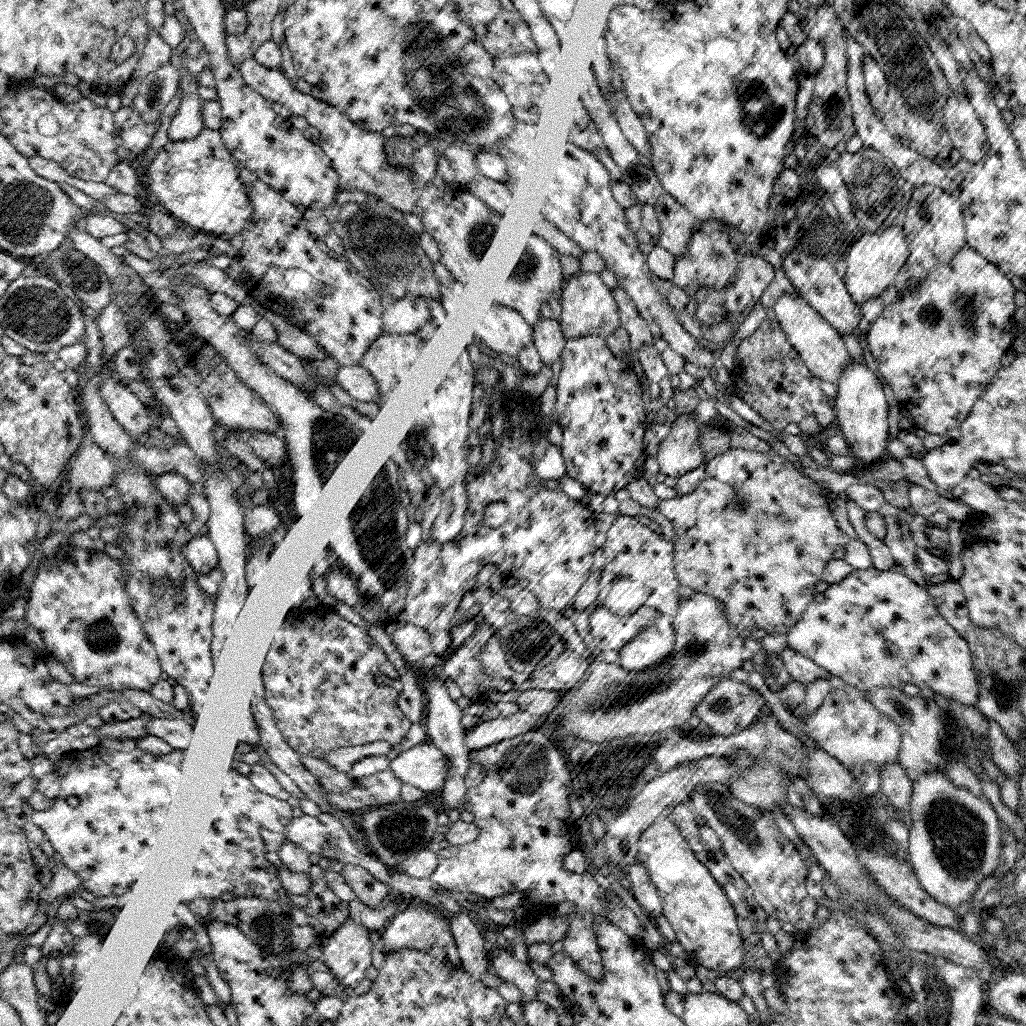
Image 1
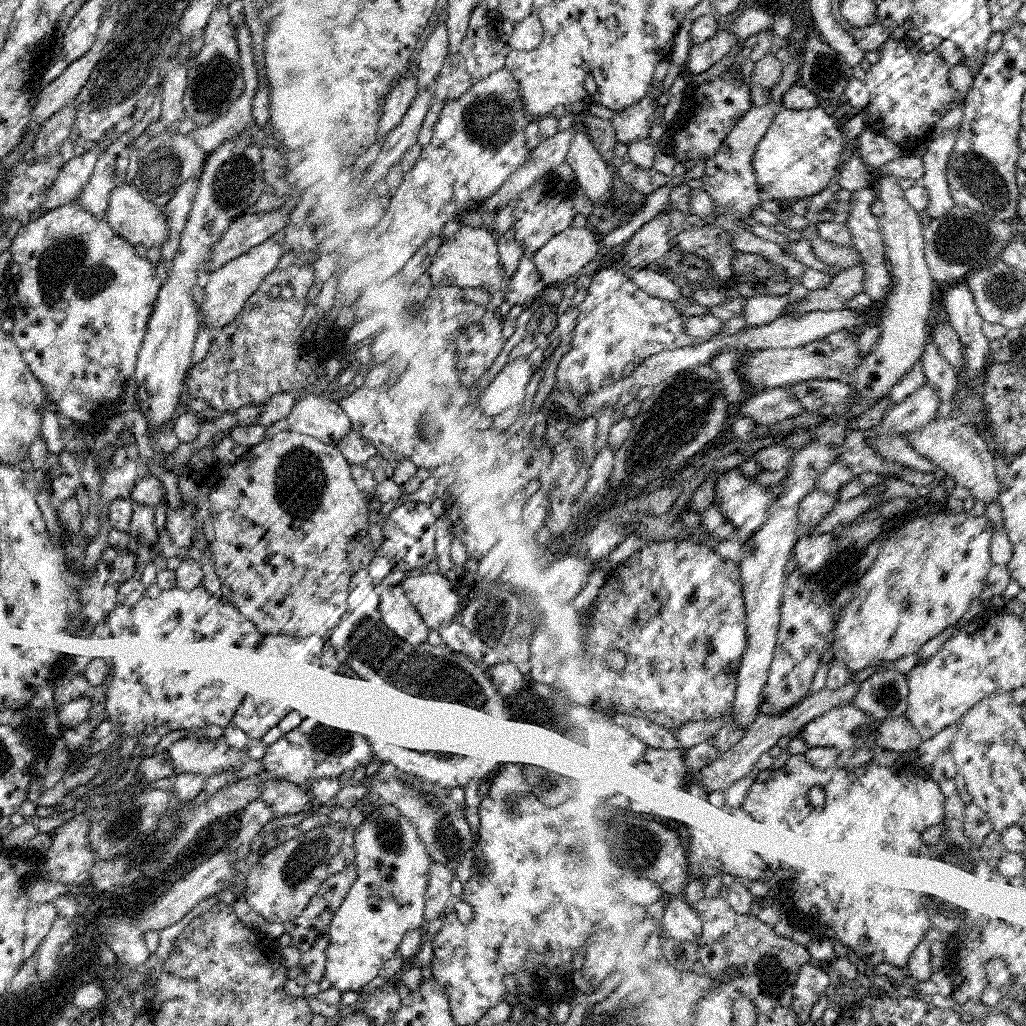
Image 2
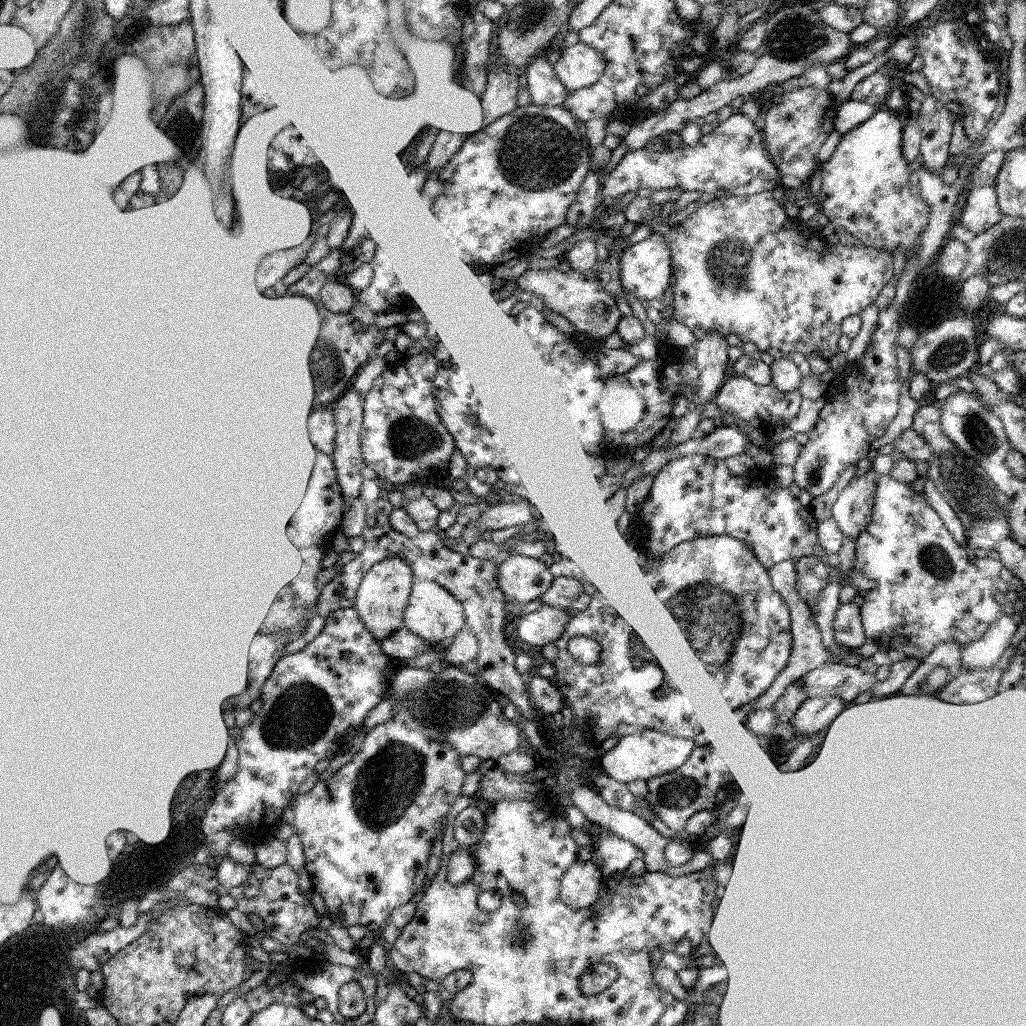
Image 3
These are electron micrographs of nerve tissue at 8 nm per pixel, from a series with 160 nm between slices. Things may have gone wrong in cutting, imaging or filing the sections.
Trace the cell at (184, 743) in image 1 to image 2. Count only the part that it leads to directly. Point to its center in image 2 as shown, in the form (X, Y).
(846, 727)

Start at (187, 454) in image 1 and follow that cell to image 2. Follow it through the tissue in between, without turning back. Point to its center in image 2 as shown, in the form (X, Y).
(955, 446)

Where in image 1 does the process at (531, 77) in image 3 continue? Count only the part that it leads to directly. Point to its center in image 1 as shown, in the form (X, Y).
(476, 0)

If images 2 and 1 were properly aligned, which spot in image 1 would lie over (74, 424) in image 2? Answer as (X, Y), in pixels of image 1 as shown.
(949, 442)

